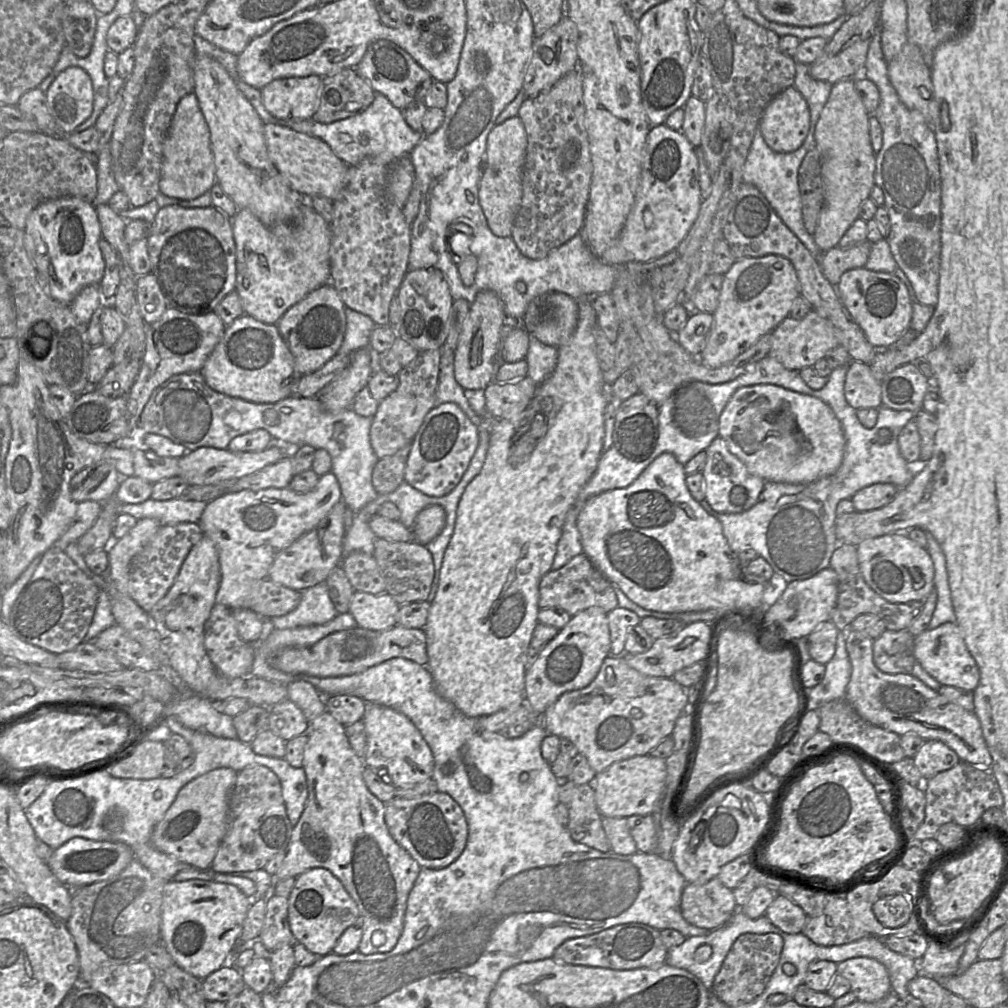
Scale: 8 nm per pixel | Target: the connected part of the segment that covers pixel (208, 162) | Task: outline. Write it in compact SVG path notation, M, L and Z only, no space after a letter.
M192 92L180 99L173 114L163 146L159 191L172 198L193 200L209 192L215 183L209 128Z

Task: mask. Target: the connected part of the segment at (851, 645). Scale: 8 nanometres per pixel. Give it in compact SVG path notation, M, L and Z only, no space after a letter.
M848 630L845 632L846 651L851 662L851 678L846 688L844 700L867 722L881 727L899 736L915 733L924 740L938 740L948 745L959 756L961 762L975 767L992 767L992 756L983 737L981 723L974 711L963 707L941 696L911 674L886 674L881 672L873 661L873 641L866 634Z

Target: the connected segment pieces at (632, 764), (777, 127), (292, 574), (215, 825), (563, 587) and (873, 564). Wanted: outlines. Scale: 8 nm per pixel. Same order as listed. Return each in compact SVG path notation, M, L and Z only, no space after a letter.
M651 754L636 755L616 761L594 779L596 805L602 817L630 817L632 815L652 815L658 810L662 797L667 766L665 759Z
M795 87L786 88L766 106L758 128L771 150L778 153L796 151L810 128L806 100Z
M340 500L312 530L281 551L275 558L267 578L296 591L326 581L333 568L341 565L344 556L344 512L346 508L343 500Z
M217 768L183 786L164 818L155 826L152 845L196 869L210 869L229 828L230 796L237 776L238 772L232 768Z
M584 553L572 558L559 570L551 570L546 573L540 581L539 595L540 609L562 608L571 616L592 607L599 607L605 613L618 607L618 599L613 585Z
M893 533L893 534L887 534L887 535L864 540L856 546L856 550L857 550L860 572L865 582L869 585L869 587L875 593L877 593L884 600L890 603L923 602L933 590L934 588L934 565L933 565L932 559L928 551L925 548L922 548L921 546L919 546L913 540L909 539L906 533Z

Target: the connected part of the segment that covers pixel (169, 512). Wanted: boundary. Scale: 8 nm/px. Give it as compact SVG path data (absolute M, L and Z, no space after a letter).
M181 497L170 500L147 500L137 503L119 504L119 513L124 512L132 515L137 520L143 518L153 518L161 523L179 524L179 523L198 523L202 513L207 505L205 501L193 501Z

